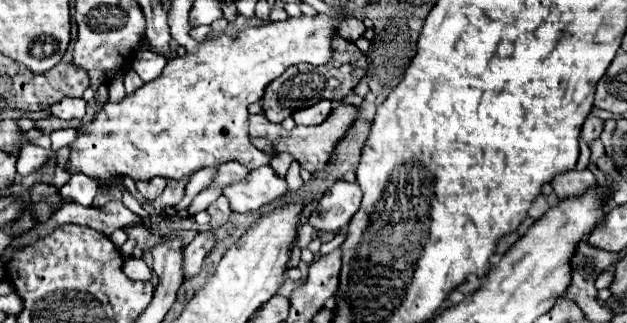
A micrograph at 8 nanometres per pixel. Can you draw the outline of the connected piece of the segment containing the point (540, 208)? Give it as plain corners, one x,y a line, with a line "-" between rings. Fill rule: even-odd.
540,193
540,195
536,197
536,201
532,201
532,207
530,207
530,211
528,211
528,213
530,213
534,219
538,219
538,217
542,217
548,209
550,209
550,205
548,205
546,197

